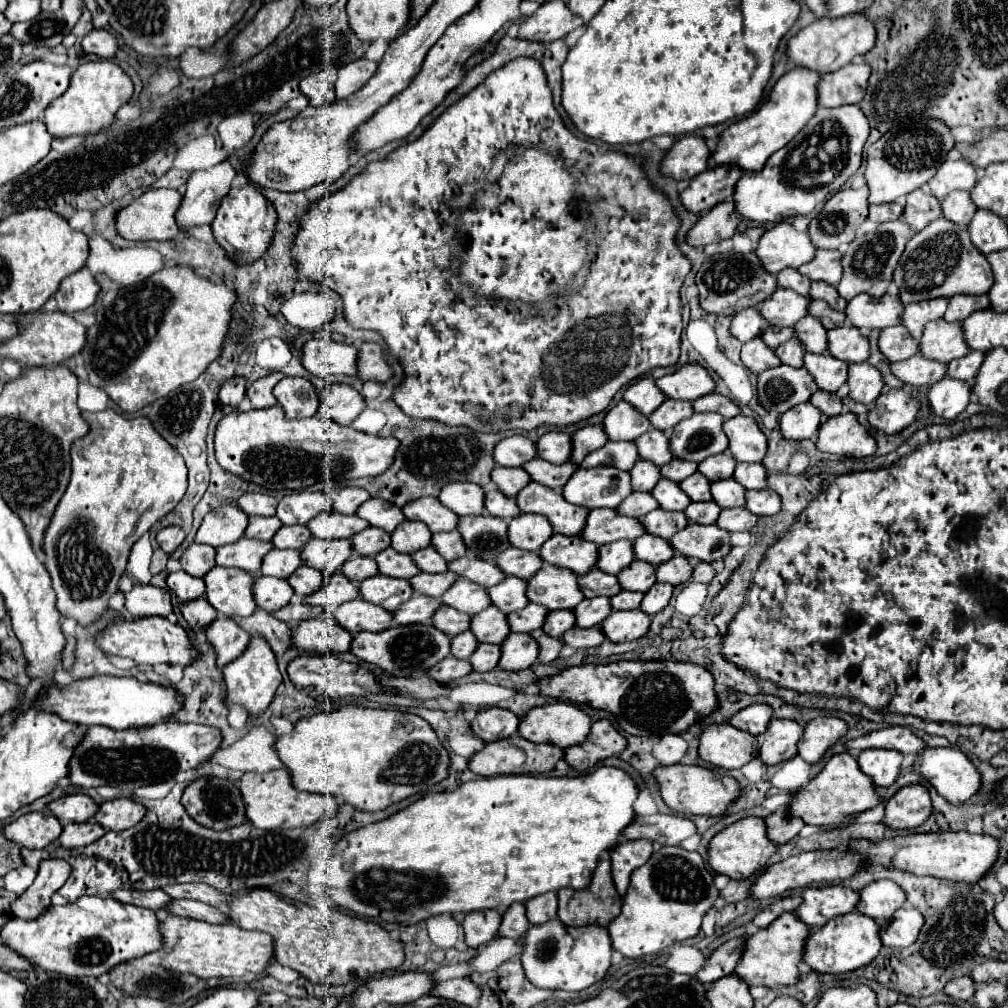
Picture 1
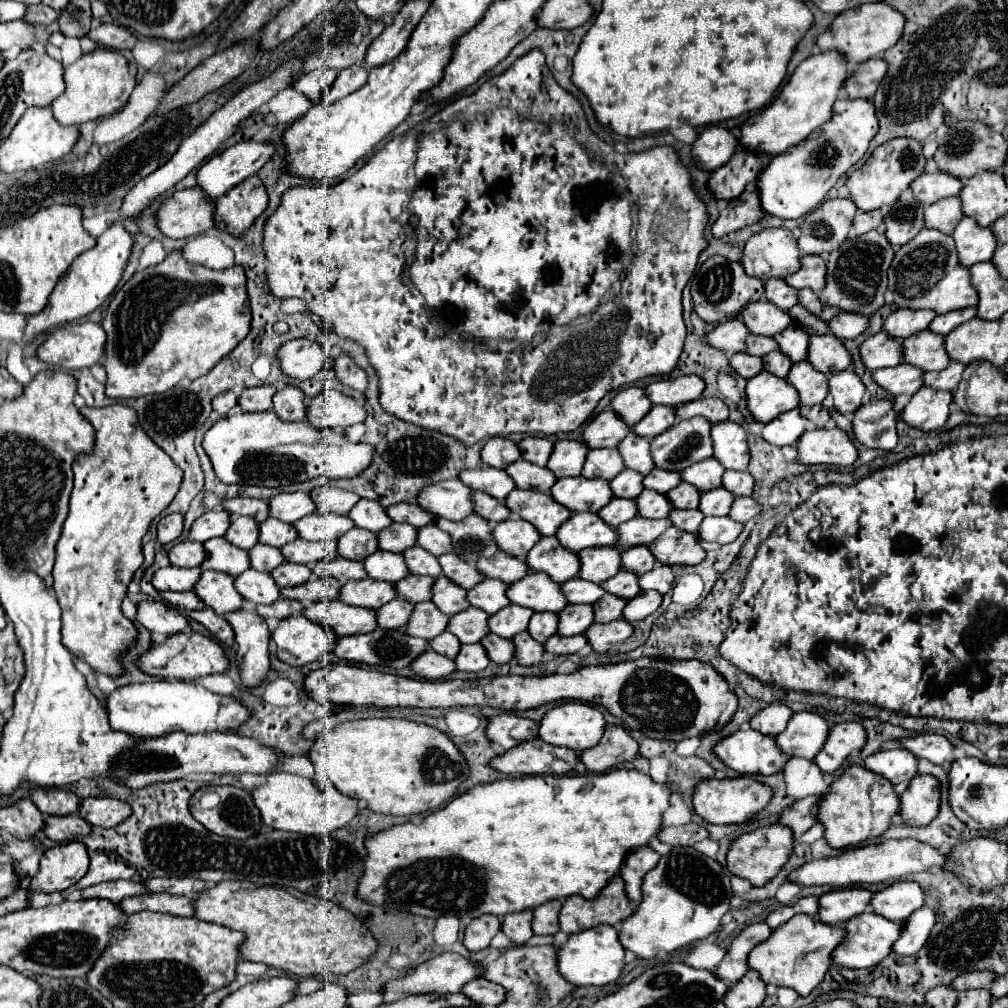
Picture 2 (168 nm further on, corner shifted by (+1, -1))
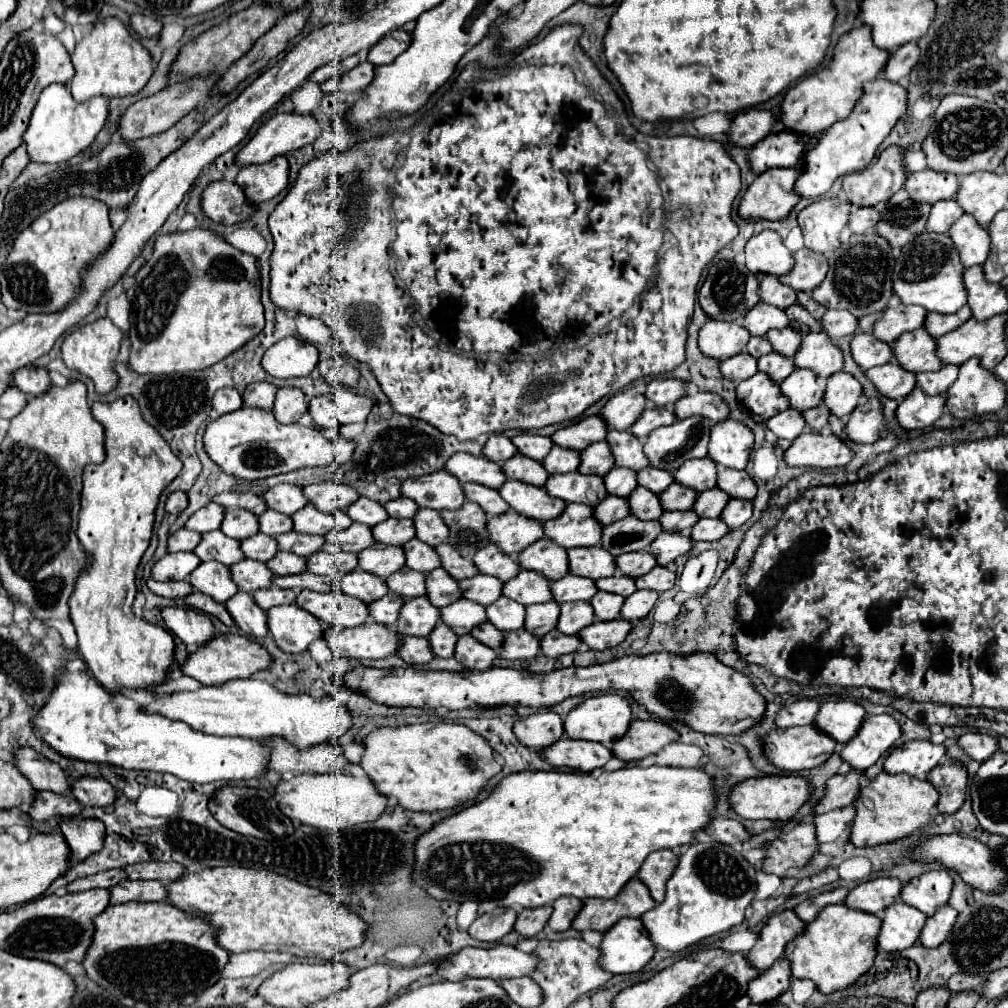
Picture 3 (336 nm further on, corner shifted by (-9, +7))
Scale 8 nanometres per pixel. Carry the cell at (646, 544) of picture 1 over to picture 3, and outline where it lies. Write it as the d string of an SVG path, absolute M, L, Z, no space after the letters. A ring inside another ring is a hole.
M645 550L643 552L629 552L629 554L623 554L623 556L617 556L615 562L617 562L617 568L625 576L633 576L633 578L643 576L651 568L657 566L655 556L651 556L651 552L645 552Z

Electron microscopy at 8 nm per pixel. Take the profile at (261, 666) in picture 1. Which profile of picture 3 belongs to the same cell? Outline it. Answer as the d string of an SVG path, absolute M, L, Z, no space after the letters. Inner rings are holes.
M237 592L231 600L227 600L225 608L233 616L235 624L245 632L245 636L249 636L249 638L265 638L269 634L267 612L255 604L251 594Z

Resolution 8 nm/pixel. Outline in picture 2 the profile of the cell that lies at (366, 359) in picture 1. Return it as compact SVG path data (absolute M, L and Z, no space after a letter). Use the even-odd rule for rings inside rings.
M347 354L337 356L331 362L331 368L335 370L335 376L339 378L341 384L345 384L345 386L349 386L353 390L359 390L359 392L363 392L367 388L365 372L357 364L353 364L353 360Z

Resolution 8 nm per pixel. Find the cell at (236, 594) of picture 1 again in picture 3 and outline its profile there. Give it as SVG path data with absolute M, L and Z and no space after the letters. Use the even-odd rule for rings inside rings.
M203 562L191 572L189 582L197 592L215 598L219 604L225 604L239 590L237 584L231 580L231 570L219 562Z

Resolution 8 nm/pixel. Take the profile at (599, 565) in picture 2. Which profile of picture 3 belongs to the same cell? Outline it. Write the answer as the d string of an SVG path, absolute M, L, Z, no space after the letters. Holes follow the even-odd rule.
M599 546L571 548L567 554L569 554L569 570L577 576L599 580L615 574L617 570L617 564L611 552L603 552L603 548Z

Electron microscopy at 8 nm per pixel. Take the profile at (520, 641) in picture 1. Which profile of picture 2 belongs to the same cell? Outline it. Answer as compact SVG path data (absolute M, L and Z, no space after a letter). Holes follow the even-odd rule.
M487 634L481 642L479 642L485 652L489 652L489 658L495 662L495 664L505 664L505 662L511 662L513 660L513 642L511 640L505 640L505 638L497 638L493 634Z

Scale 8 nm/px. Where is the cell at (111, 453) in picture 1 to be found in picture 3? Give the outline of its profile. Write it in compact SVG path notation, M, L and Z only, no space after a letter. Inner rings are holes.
M133 396L117 398L111 404L95 402L91 412L105 428L105 462L89 464L83 470L77 538L87 554L87 566L75 580L69 618L79 638L77 648L95 680L109 692L117 692L119 686L143 690L167 678L167 666L173 664L173 636L163 626L133 614L135 570L151 542L159 496L183 464L159 432L143 420Z

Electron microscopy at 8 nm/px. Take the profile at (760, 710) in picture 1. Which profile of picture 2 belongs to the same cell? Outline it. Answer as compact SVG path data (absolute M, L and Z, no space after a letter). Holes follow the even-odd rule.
M769 704L767 708L763 708L753 720L751 720L751 728L767 734L767 736L777 736L785 730L789 718L793 716L793 710L787 704Z

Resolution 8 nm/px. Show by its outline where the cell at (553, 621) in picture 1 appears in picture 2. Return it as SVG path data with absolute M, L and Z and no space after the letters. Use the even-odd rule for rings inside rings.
M535 612L529 620L527 632L531 634L533 640L543 644L549 636L557 632L557 614L555 612Z

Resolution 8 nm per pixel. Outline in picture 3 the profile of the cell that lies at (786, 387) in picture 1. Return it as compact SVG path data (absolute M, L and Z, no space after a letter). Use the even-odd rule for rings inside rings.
M763 372L739 382L737 396L759 422L769 420L789 406L789 400L785 400L785 396L779 392L779 384L775 384L775 380L767 378Z

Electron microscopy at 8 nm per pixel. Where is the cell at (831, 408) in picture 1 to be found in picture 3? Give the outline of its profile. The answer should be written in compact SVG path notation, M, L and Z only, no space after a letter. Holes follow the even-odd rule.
M819 404L807 412L803 412L807 424L811 426L811 430L815 432L821 432L825 428L825 424L829 422L829 416L831 416L831 410L825 406L825 404Z

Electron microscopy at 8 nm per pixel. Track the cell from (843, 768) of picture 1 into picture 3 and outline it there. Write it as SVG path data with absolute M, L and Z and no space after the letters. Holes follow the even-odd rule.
M877 774L859 790L855 800L855 818L851 824L851 842L855 846L875 846L909 836L917 828L931 824L931 810L937 804L937 790L927 780L917 780L907 774Z

